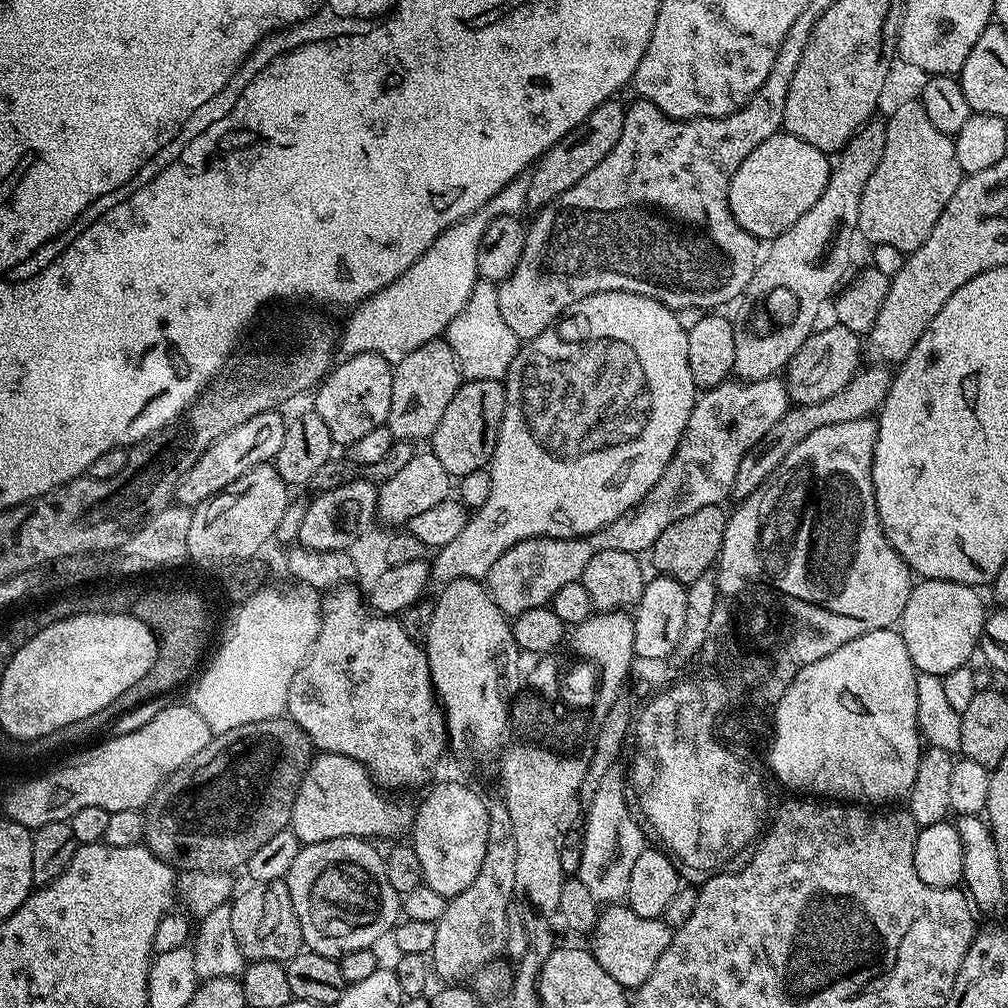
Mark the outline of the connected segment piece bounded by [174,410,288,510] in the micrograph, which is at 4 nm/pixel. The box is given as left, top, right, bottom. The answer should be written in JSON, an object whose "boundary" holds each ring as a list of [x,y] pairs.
{"boundary":[[[276,410],[258,414],[212,443],[208,452],[202,454],[202,458],[180,479],[180,484],[176,487],[175,503],[195,510],[211,496],[217,496],[226,486],[242,478],[242,474],[254,470],[254,466],[275,461],[278,450],[282,450],[282,440],[286,438],[288,430],[288,424],[280,414]]]}

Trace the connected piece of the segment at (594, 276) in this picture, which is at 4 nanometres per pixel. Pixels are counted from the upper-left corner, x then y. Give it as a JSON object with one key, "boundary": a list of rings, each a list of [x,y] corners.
{"boundary":[[[810,2],[804,13],[796,19],[794,26],[790,26],[766,82],[762,84],[760,89],[756,91],[756,95],[743,108],[739,108],[730,116],[723,116],[717,120],[705,120],[703,118],[699,120],[671,120],[670,117],[662,114],[662,110],[658,110],[649,100],[636,98],[633,99],[632,105],[627,105],[622,136],[615,143],[614,148],[610,150],[610,154],[607,154],[606,158],[590,170],[576,185],[570,187],[556,200],[549,202],[535,213],[536,218],[532,225],[530,223],[527,225],[524,233],[522,258],[519,259],[514,274],[498,286],[498,310],[502,310],[502,318],[506,322],[506,326],[510,326],[510,330],[514,330],[514,334],[521,342],[538,338],[538,334],[542,334],[547,328],[552,327],[565,312],[569,311],[578,302],[582,302],[582,298],[590,298],[599,292],[633,292],[639,296],[656,300],[660,304],[665,304],[667,308],[673,310],[682,308],[720,310],[723,309],[720,308],[723,304],[730,303],[735,296],[743,297],[747,293],[748,284],[752,281],[758,263],[758,252],[756,256],[758,241],[749,232],[742,230],[742,226],[738,226],[738,222],[732,216],[732,211],[728,205],[730,182],[734,178],[738,166],[742,166],[742,162],[746,162],[746,154],[750,154],[750,150],[754,150],[754,146],[762,146],[762,142],[766,142],[766,138],[776,135],[777,132],[783,129],[786,94],[790,94],[790,82],[794,82],[794,70],[798,70],[798,62],[802,62],[802,50],[806,50],[808,35],[812,32],[812,28],[819,18],[820,12],[816,8],[816,4]]]}

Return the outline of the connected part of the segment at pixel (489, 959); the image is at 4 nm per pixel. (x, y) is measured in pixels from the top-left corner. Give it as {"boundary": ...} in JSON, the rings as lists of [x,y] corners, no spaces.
{"boundary":[[[503,799],[489,801],[488,830],[486,858],[483,859],[482,870],[478,877],[462,894],[453,897],[443,912],[443,916],[436,922],[434,946],[430,953],[430,962],[435,975],[444,982],[462,982],[464,978],[473,977],[484,967],[495,963],[506,948],[510,938],[510,922],[508,912],[511,904],[514,904],[515,890],[515,859],[517,850],[515,847],[514,826],[511,825],[509,808],[505,806]]]}

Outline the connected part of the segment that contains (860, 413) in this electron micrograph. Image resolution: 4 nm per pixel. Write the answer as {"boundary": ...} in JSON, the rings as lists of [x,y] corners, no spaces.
{"boundary":[[[865,367],[857,372],[856,377],[848,385],[842,390],[838,390],[838,394],[834,394],[834,398],[830,398],[826,402],[791,407],[786,415],[771,427],[767,435],[747,452],[746,457],[742,458],[735,475],[732,496],[742,502],[754,490],[758,490],[758,487],[762,486],[776,472],[786,455],[790,454],[790,451],[794,450],[794,447],[798,446],[807,435],[821,429],[822,426],[830,426],[838,422],[858,422],[875,417],[890,394],[894,375],[891,367],[876,367],[880,368]]]}

